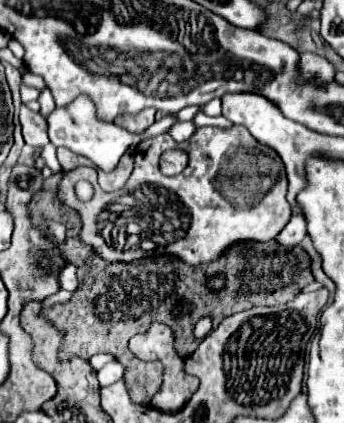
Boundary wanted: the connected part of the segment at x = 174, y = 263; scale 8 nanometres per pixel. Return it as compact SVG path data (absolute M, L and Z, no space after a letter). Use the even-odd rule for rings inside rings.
M63 172L53 174L45 180L41 194L37 194L37 198L33 198L29 204L29 216L34 224L41 224L43 220L55 220L67 228L67 238L61 252L67 262L79 266L79 290L73 294L71 302L46 308L40 314L57 324L61 332L65 332L61 358L79 356L89 360L97 352L113 354L125 366L125 382L129 386L133 402L137 404L149 404L163 382L161 364L147 364L127 350L129 338L133 334L145 332L149 322L163 322L171 326L175 332L175 350L181 354L181 358L187 358L199 346L199 340L193 336L193 326L199 318L215 316L213 324L219 324L225 316L241 312L245 308L249 310L253 306L283 304L293 300L307 284L315 280L311 274L309 254L301 246L281 246L277 240L235 242L217 262L201 266L187 266L173 254L147 256L135 262L107 262L81 242L79 214L73 208L65 206L57 196L61 178ZM185 272L189 272L189 276L185 276ZM211 274L221 274L225 278L227 284L223 290L211 292L205 286L205 280ZM181 300L189 302L187 318L173 316L177 302Z

